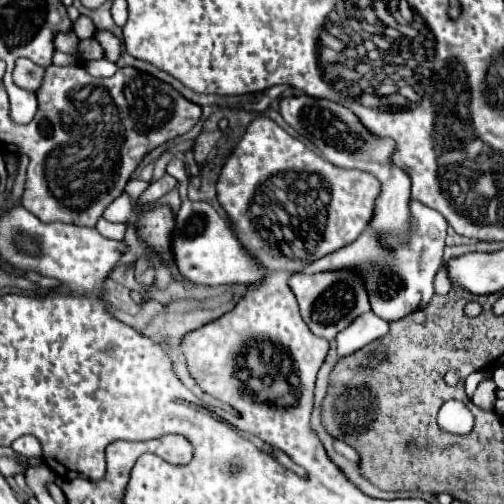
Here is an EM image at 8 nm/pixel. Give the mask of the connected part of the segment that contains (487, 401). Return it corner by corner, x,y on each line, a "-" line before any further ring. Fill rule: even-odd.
482,381
472,397
472,403
478,407
478,409
486,409
486,411
492,411
494,409
494,383
492,381

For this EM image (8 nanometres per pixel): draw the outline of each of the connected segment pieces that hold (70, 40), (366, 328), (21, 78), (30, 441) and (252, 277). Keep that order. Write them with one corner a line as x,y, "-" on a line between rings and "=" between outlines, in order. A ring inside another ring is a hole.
72,33
58,35
58,39
56,39
56,49
64,51
64,53
76,53
78,51
76,45
78,45
78,37
72,35
=
366,313
360,315
358,319
354,319
354,323
350,327
346,327
338,337
336,337
336,349
340,357
352,355
354,351
362,349
364,345
384,337
388,333
388,323
384,319
380,319
374,313
=
18,59
16,67
14,67
14,83
28,89
28,91
36,91
42,83
44,77
44,69
38,67
36,63
32,63
30,59
=
30,435
16,439
16,441
12,443
12,449
14,449
14,453
16,453
18,457
23,457
27,460
40,458
42,456
42,448
40,443
38,443
38,439
36,439
36,437
30,437
=
186,197
182,199
182,207
176,215
172,255
180,275
196,285
248,285
260,281
266,275
266,271
262,271
262,267
254,263
250,255
246,255
230,225
216,213
216,209
210,203
194,203

